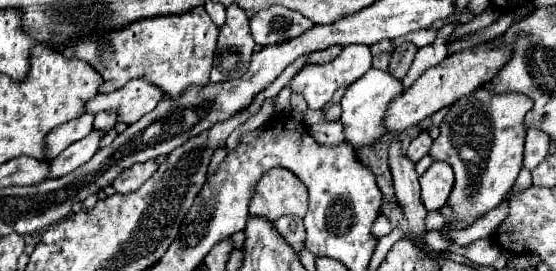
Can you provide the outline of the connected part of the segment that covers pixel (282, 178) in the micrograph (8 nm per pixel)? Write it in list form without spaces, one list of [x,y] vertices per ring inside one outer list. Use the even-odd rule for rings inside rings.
[[[272,168],[258,180],[250,200],[250,214],[278,220],[284,214],[304,216],[308,210],[308,190],[304,184],[284,168]]]

